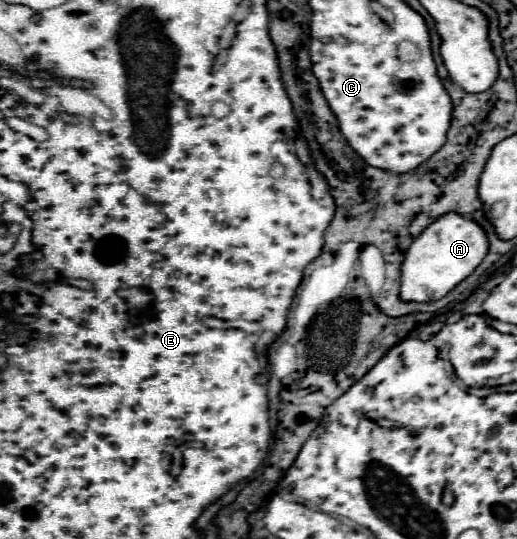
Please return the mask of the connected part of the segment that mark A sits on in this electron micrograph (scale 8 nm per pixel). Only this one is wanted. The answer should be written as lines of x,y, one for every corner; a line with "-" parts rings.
457,212
439,216
413,240
405,254
401,266
401,300
429,302
445,296
481,264
487,250
487,232
475,220
469,220
469,216
457,216

